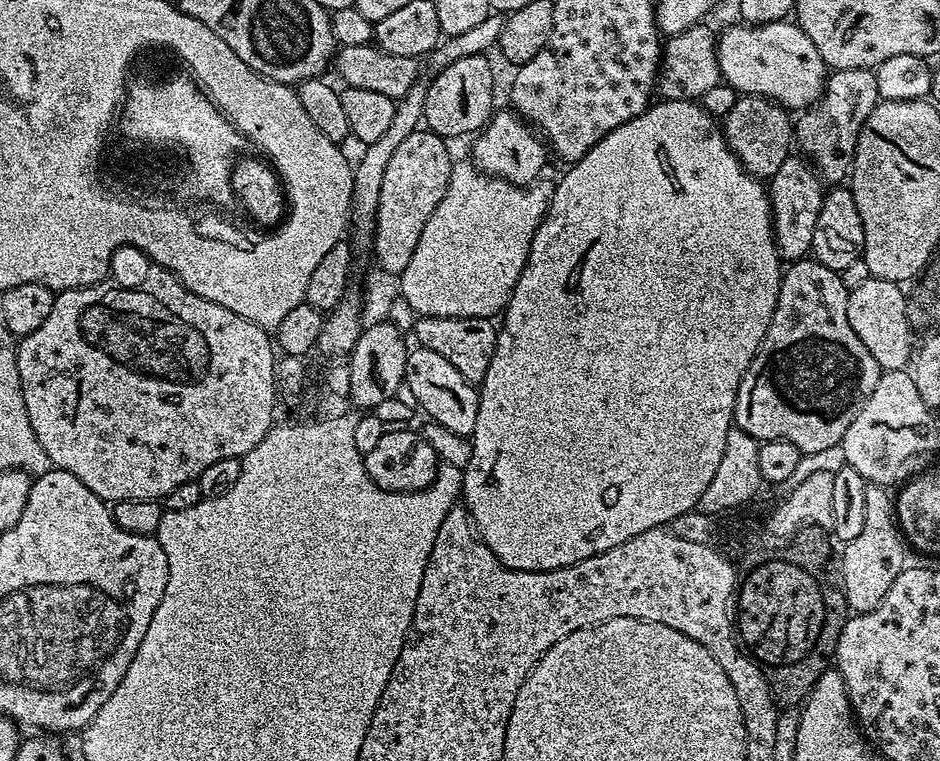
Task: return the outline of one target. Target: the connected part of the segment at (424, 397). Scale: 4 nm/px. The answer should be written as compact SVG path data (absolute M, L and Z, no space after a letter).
M419 346L413 347L406 358L403 387L406 392L408 388L409 394L413 397L408 396L414 401L415 407L421 413L424 411L429 421L446 426L446 429L452 430L454 434L471 437L474 426L478 422L478 410L480 409L480 394L477 385L466 382L466 378L462 378L462 374L458 374L458 370L454 370L454 366L446 362L446 358L442 358L442 354L434 354L434 350L426 350Z

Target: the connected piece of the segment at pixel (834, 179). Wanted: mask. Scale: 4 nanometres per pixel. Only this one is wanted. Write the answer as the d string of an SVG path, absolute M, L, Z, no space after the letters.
M837 68L825 79L819 104L799 113L800 120L798 116L794 124L795 147L815 165L825 185L836 186L849 179L858 134L880 101L878 78L873 69Z

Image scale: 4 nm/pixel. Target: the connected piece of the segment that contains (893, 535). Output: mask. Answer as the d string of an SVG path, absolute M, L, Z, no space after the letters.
M869 484L866 490L866 519L862 526L862 534L858 534L858 538L847 541L843 545L844 553L840 556L840 580L845 601L848 603L849 609L853 613L872 612L878 606L878 602L882 602L882 598L886 598L886 590L890 590L890 586L894 586L894 578L898 578L898 574L904 571L906 561L904 561L904 544L906 548L906 540L902 535L896 518L896 506L894 496L883 484Z

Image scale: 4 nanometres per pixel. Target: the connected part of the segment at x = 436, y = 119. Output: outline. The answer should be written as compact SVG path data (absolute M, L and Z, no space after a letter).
M487 55L463 56L435 73L428 84L423 123L442 137L468 136L479 133L492 119L492 95L496 92L496 76Z

